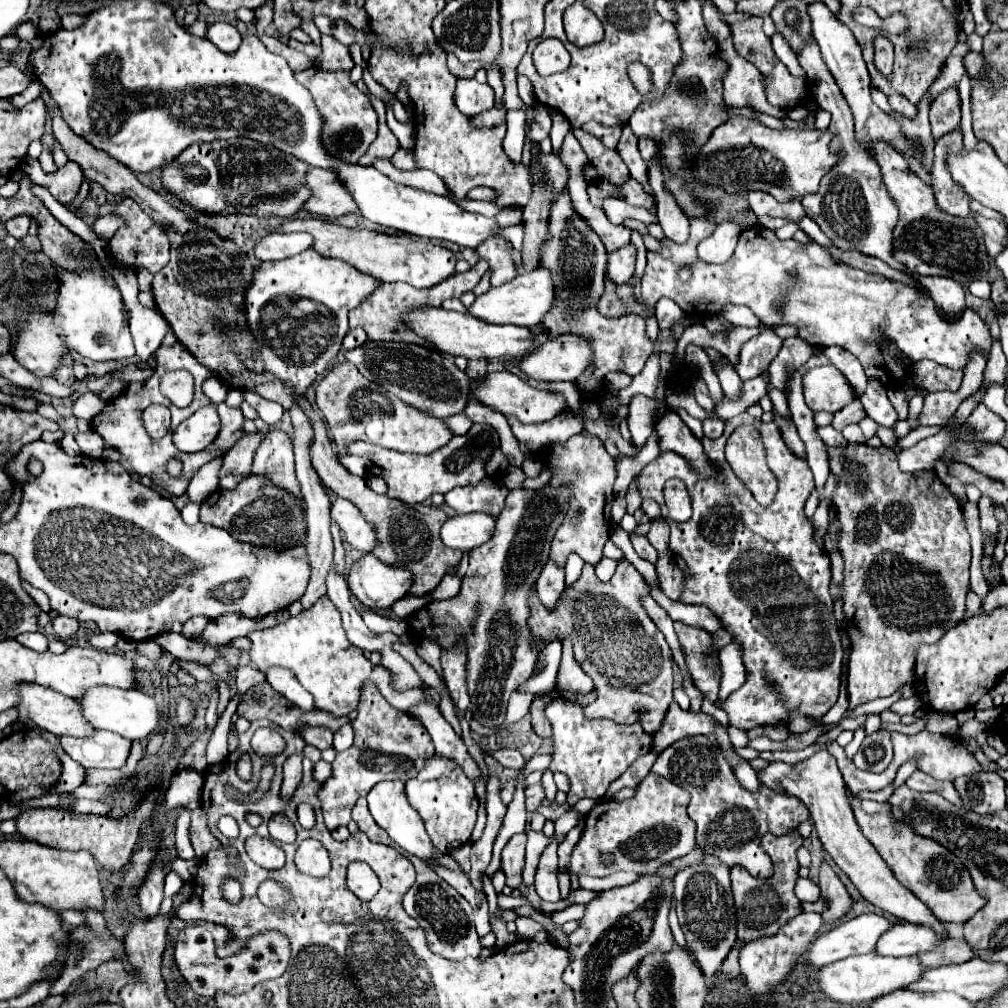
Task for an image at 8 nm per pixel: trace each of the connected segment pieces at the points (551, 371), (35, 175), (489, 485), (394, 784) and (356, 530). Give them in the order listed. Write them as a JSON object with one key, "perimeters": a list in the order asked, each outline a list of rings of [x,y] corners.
{"perimeters":[[[[579,337],[547,341],[517,361],[517,367],[535,381],[573,381],[587,367],[591,351]]],[[[25,157],[21,169],[31,177],[31,181],[35,181],[41,187],[47,187],[59,203],[71,203],[77,197],[83,181],[83,169],[73,161],[67,161],[67,165],[57,169],[55,173],[45,173],[37,159]]],[[[485,475],[479,483],[467,487],[455,487],[445,493],[445,503],[455,513],[487,513],[497,517],[507,497],[507,487],[499,485],[491,475]]],[[[383,781],[383,783],[377,783],[377,785],[367,793],[369,811],[371,811],[373,819],[377,821],[377,825],[383,827],[383,829],[387,831],[387,835],[389,835],[389,837],[391,837],[401,849],[405,849],[405,851],[411,853],[411,855],[417,855],[423,863],[427,863],[427,865],[435,865],[435,867],[445,867],[445,869],[449,869],[449,871],[455,871],[455,873],[463,873],[463,875],[467,875],[467,873],[463,871],[463,867],[451,857],[451,853],[439,853],[439,851],[431,845],[431,839],[429,839],[427,831],[425,831],[425,825],[423,825],[421,817],[415,813],[415,809],[411,809],[411,805],[409,805],[409,801],[407,801],[407,797],[405,797],[405,793],[403,793],[403,785],[405,785],[403,781]]],[[[337,497],[331,505],[331,521],[339,525],[345,541],[353,549],[369,553],[377,545],[371,525],[363,519],[363,515],[359,515],[359,509],[351,501]]]]}

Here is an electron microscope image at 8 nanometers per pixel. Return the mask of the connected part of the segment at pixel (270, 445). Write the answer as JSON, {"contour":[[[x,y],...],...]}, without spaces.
{"contour":[[[273,429],[267,433],[263,445],[259,445],[255,453],[251,473],[269,475],[273,483],[291,489],[291,493],[297,493],[297,497],[301,497],[299,485],[295,481],[291,437],[281,429]]]}

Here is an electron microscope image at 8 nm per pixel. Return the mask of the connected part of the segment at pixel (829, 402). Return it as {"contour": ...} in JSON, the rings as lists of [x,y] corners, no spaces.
{"contour":[[[833,365],[809,369],[803,375],[803,393],[805,403],[815,413],[835,413],[843,409],[843,405],[849,405],[857,399],[855,389],[851,389],[851,385],[843,379],[843,373],[839,373],[839,369],[835,369]]]}

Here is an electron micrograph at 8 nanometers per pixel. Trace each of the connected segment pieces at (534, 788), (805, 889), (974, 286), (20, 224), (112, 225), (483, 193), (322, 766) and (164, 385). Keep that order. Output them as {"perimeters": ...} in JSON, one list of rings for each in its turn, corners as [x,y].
{"perimeters":[[[[541,783],[529,785],[529,787],[525,789],[525,809],[527,809],[529,813],[537,811],[537,807],[539,807],[541,801],[543,801],[543,797],[545,797],[545,793],[543,793]]],[[[797,879],[795,885],[795,895],[799,901],[809,901],[815,903],[819,899],[819,887],[811,879]]],[[[973,281],[973,283],[969,285],[969,291],[981,299],[989,299],[991,285],[989,285],[987,281]]],[[[9,219],[9,221],[5,223],[5,227],[7,227],[9,235],[13,235],[15,239],[23,239],[23,237],[27,235],[29,223],[31,223],[31,221],[13,221],[13,219]]],[[[105,215],[105,217],[97,217],[91,225],[93,233],[101,239],[107,239],[107,237],[113,237],[115,235],[115,229],[119,229],[119,219],[117,217],[111,217],[111,215]]],[[[475,187],[475,189],[471,189],[469,193],[467,193],[467,197],[469,199],[479,199],[479,201],[495,201],[495,197],[497,197],[497,191],[493,191],[493,189],[489,189],[489,187]]],[[[325,761],[315,763],[315,767],[313,767],[313,777],[315,777],[319,783],[325,783],[325,781],[331,777],[331,765],[325,763]]],[[[169,371],[161,377],[161,393],[179,409],[189,407],[194,397],[194,379],[187,371]]]]}

